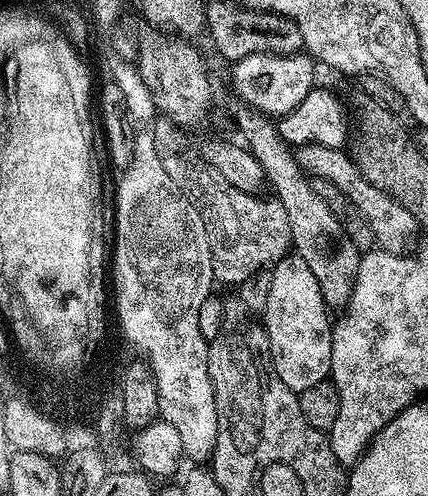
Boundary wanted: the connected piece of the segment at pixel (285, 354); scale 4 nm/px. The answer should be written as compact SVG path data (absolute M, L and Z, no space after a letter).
M293 253L280 259L271 270L271 293L263 312L263 326L270 339L270 357L280 381L300 393L330 378L331 317L319 293L319 285L315 277L311 277L311 269L307 269L298 255Z

